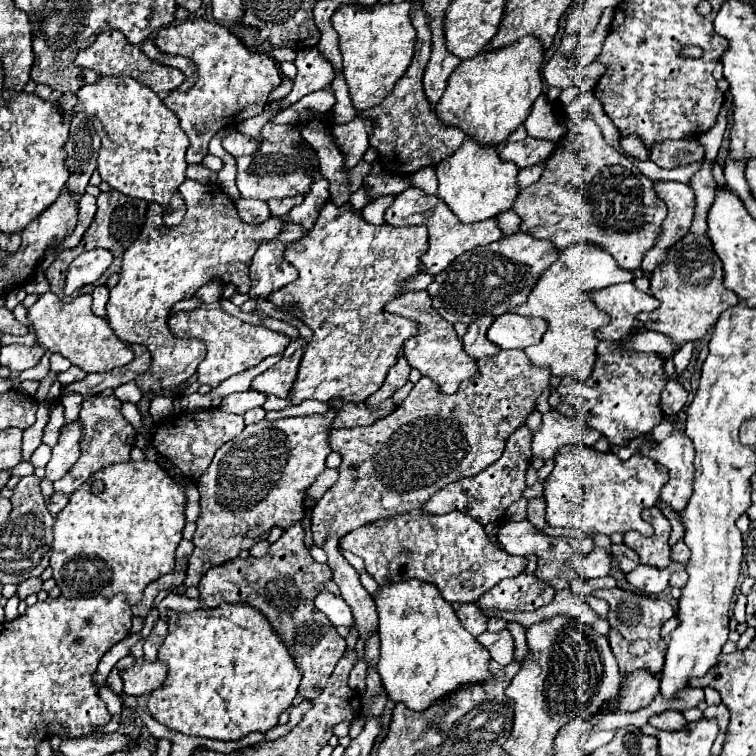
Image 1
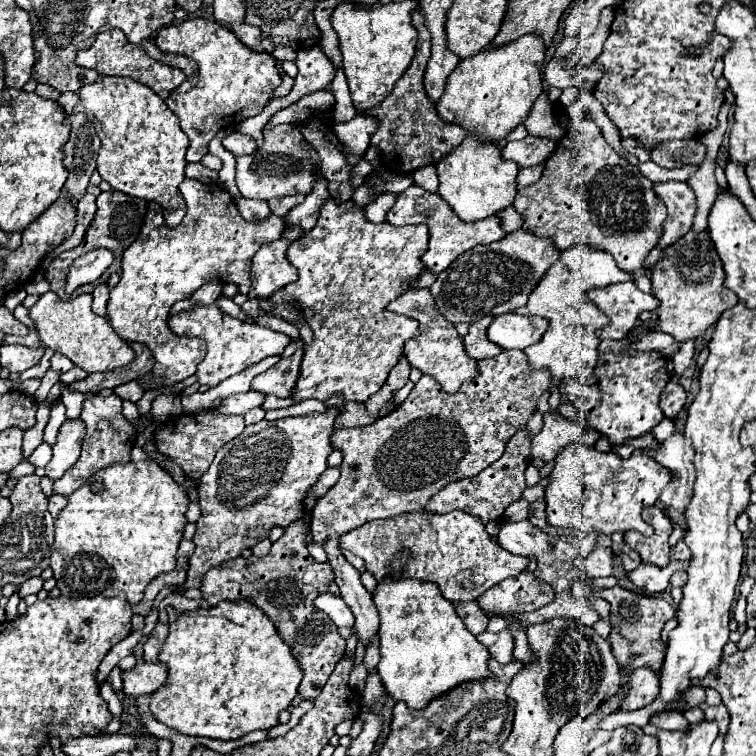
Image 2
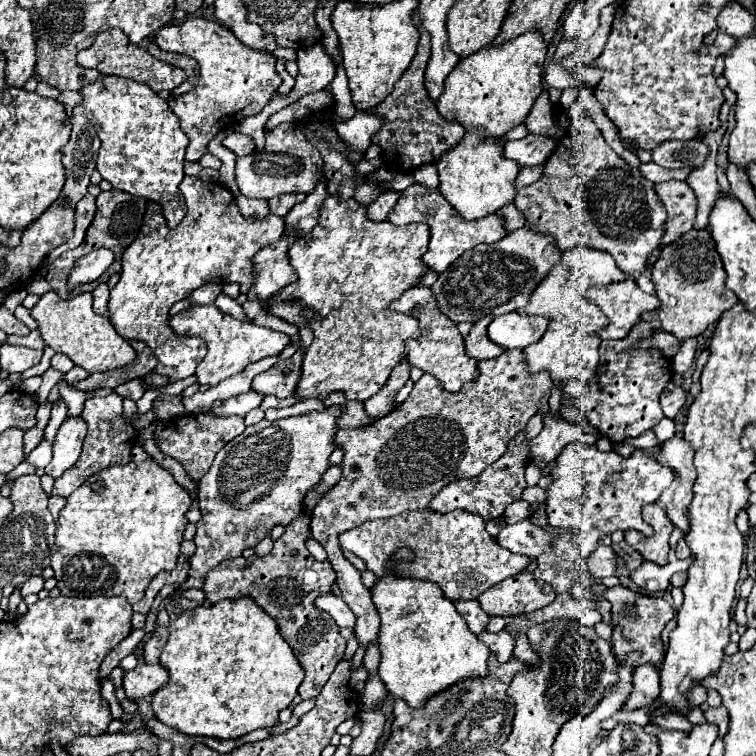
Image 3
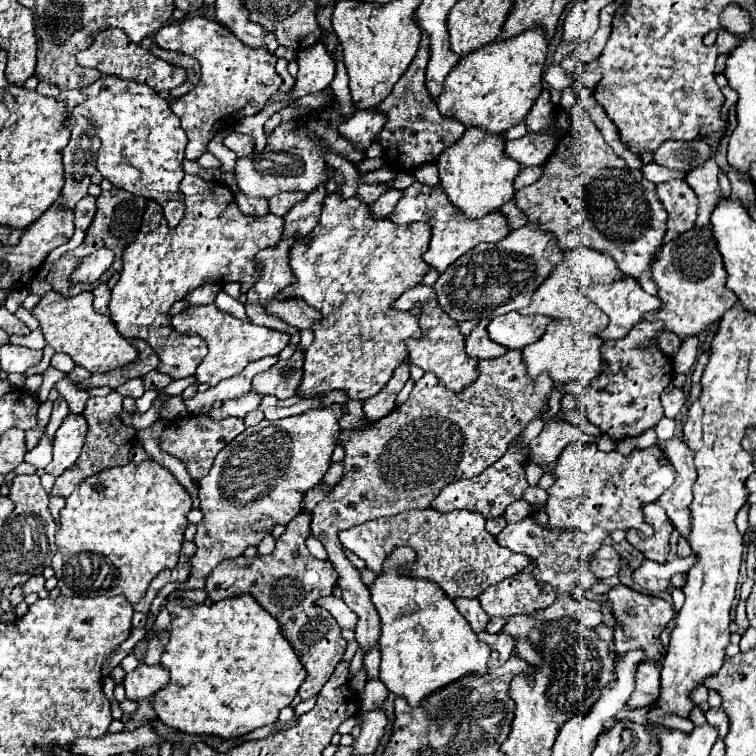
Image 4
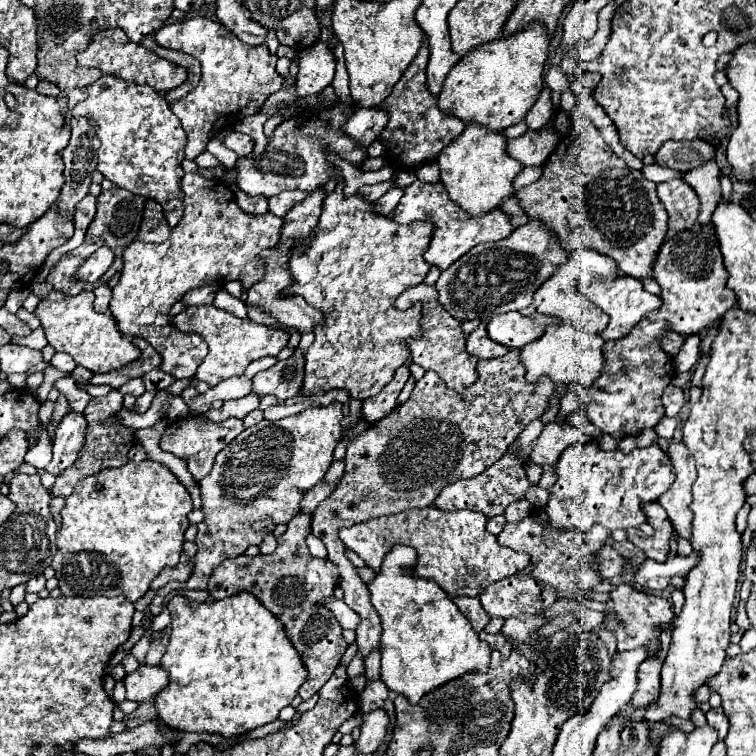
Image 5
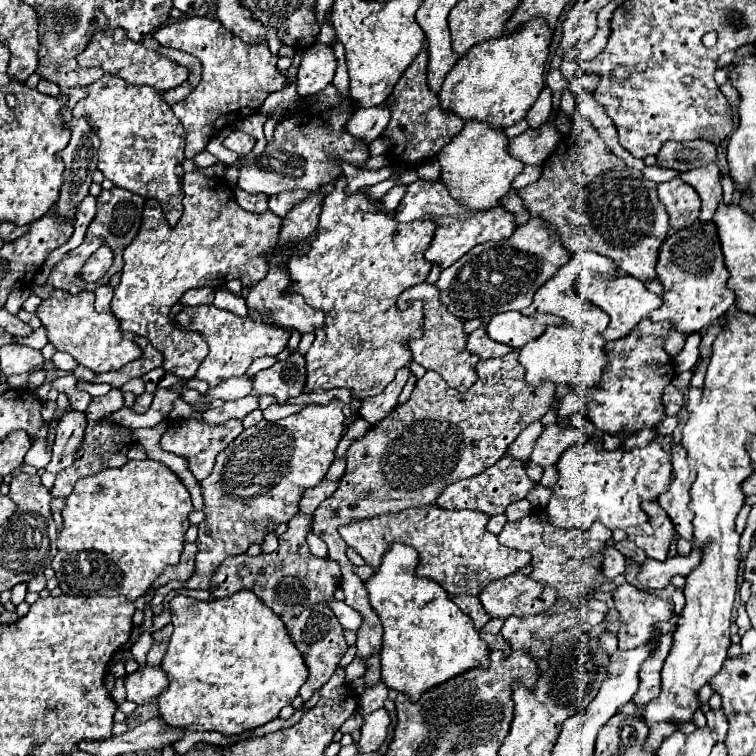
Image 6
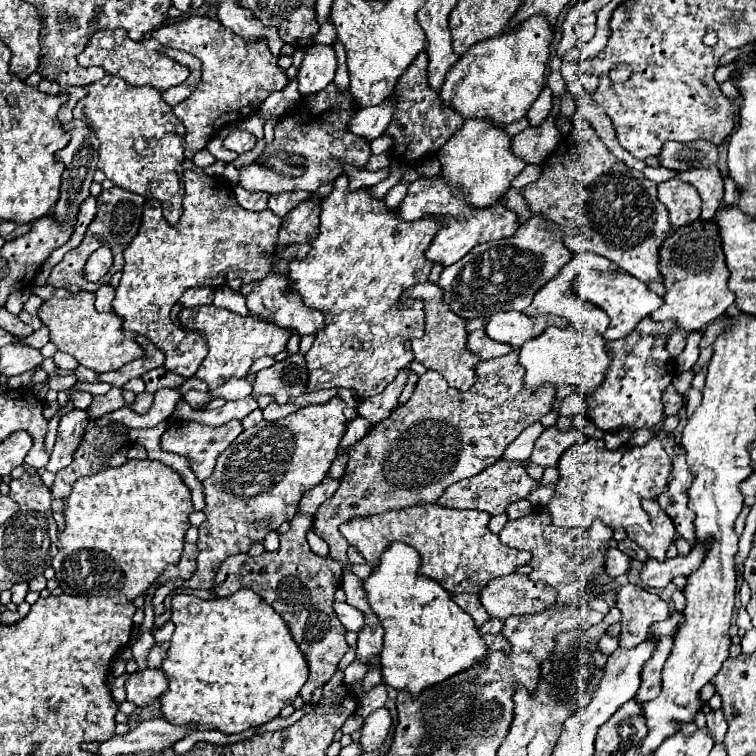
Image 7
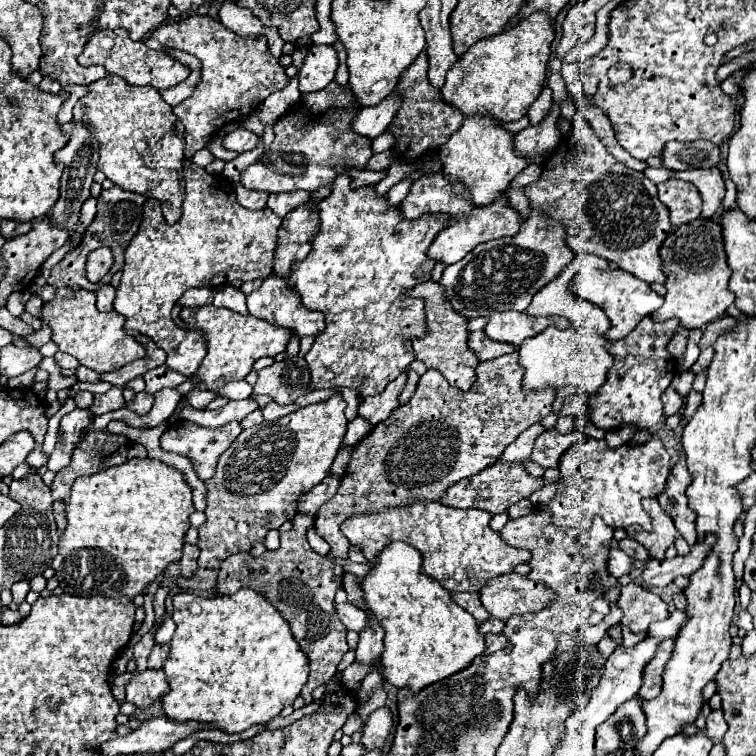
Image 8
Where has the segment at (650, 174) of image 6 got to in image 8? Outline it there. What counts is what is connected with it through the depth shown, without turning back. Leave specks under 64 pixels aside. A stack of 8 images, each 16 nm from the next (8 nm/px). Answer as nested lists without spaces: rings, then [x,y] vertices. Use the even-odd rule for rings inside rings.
[[[646,168],[646,170],[644,170],[644,176],[650,178],[654,184],[658,184],[658,182],[668,180],[668,178],[672,176],[672,172],[666,170],[666,168]]]

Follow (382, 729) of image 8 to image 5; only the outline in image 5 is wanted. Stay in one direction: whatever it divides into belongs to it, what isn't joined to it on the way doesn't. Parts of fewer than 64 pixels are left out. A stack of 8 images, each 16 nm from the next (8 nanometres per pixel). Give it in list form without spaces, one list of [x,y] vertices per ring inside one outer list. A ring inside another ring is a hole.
[[[384,708],[364,714],[362,718],[364,718],[364,724],[362,724],[362,734],[356,742],[356,750],[360,754],[370,754],[370,752],[376,752],[378,746],[382,744],[382,740],[386,736],[386,728],[390,724],[390,718]]]

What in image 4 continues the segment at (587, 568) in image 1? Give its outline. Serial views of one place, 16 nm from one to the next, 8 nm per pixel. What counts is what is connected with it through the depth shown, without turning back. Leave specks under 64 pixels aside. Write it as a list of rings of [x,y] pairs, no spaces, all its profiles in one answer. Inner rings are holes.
[[[602,546],[594,556],[592,556],[592,564],[590,568],[596,572],[596,576],[602,578],[610,578],[616,576],[622,568],[622,558],[620,554],[612,548],[612,546]]]

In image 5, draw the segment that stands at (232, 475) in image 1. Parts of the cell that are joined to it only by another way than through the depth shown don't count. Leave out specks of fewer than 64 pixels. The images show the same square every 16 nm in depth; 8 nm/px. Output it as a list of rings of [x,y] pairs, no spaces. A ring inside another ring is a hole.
[[[332,402],[330,406],[310,406],[300,414],[268,422],[262,420],[252,428],[246,428],[240,436],[236,436],[228,448],[224,448],[214,462],[212,472],[200,480],[202,488],[202,512],[204,520],[198,524],[198,536],[196,536],[196,546],[198,554],[194,556],[194,572],[192,576],[178,584],[178,588],[208,588],[208,578],[212,576],[214,568],[230,558],[244,554],[248,546],[260,544],[266,534],[270,534],[278,524],[288,524],[298,512],[300,512],[300,500],[308,488],[314,488],[326,474],[326,470],[332,464],[332,452],[336,444],[342,438],[344,426],[344,414],[342,414],[344,404]]]

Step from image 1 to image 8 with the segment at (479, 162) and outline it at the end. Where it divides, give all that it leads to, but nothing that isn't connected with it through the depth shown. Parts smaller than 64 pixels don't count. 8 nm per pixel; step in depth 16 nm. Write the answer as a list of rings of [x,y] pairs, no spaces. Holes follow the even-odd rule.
[[[490,114],[464,118],[462,128],[440,148],[438,158],[442,162],[442,172],[452,180],[462,180],[472,192],[472,202],[478,206],[490,204],[510,186],[512,178],[530,164],[516,152],[514,134],[510,134],[498,120],[492,120]]]

